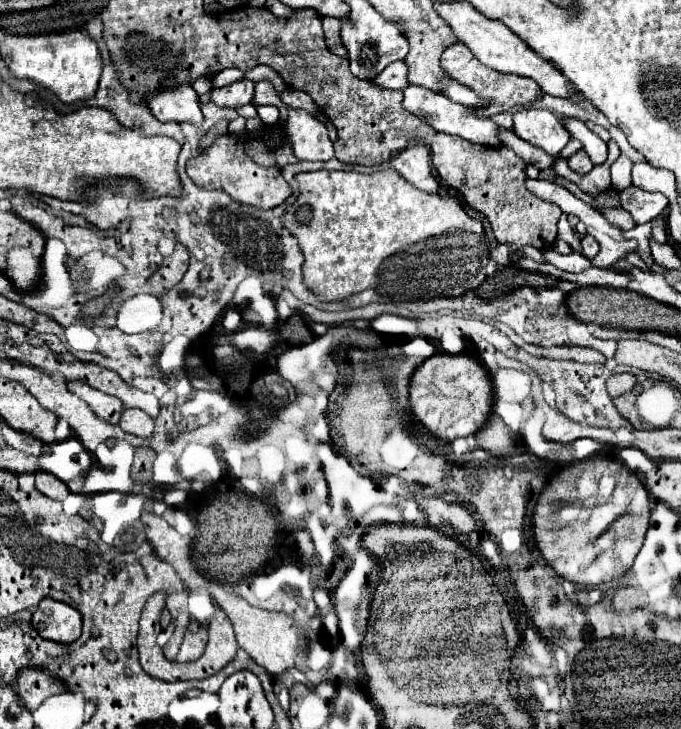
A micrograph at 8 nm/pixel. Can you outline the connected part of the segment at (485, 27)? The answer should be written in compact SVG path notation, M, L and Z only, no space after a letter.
M458 1L456 3L434 3L434 9L438 11L438 15L442 19L446 19L446 23L450 23L452 31L456 33L456 37L486 67L492 67L492 69L496 69L500 73L512 73L512 75L520 75L520 77L530 77L530 79L534 79L538 83L542 93L548 93L552 97L578 101L576 91L572 91L572 85L566 81L566 77L550 61L544 61L542 57L538 57L522 39L518 39L518 35L514 35L508 27L504 27L504 23L486 19L480 11L470 7L470 3L466 3L466 1L462 1L462 3L458 3Z

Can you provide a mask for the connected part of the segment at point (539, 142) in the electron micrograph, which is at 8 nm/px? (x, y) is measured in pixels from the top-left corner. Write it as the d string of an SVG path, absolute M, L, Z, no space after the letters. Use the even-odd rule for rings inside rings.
M524 109L514 113L514 133L550 155L558 155L570 141L570 133L560 117L546 109Z

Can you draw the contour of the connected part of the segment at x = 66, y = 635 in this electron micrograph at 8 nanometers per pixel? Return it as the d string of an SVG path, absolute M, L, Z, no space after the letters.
M42 599L38 611L32 615L32 625L42 639L54 643L74 643L82 631L82 615L66 603Z

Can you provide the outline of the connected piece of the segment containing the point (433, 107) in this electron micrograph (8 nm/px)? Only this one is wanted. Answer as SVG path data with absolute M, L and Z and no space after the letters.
M408 85L408 87L402 89L402 93L404 93L406 111L418 115L420 119L424 119L432 127L436 127L436 131L460 135L462 139L468 139L470 143L478 143L478 145L484 145L484 147L500 147L502 145L502 141L498 139L498 131L502 129L502 125L494 123L492 119L476 115L476 111L472 111L470 107L458 105L458 103L450 101L446 95L430 91L426 87L418 87L418 85Z

